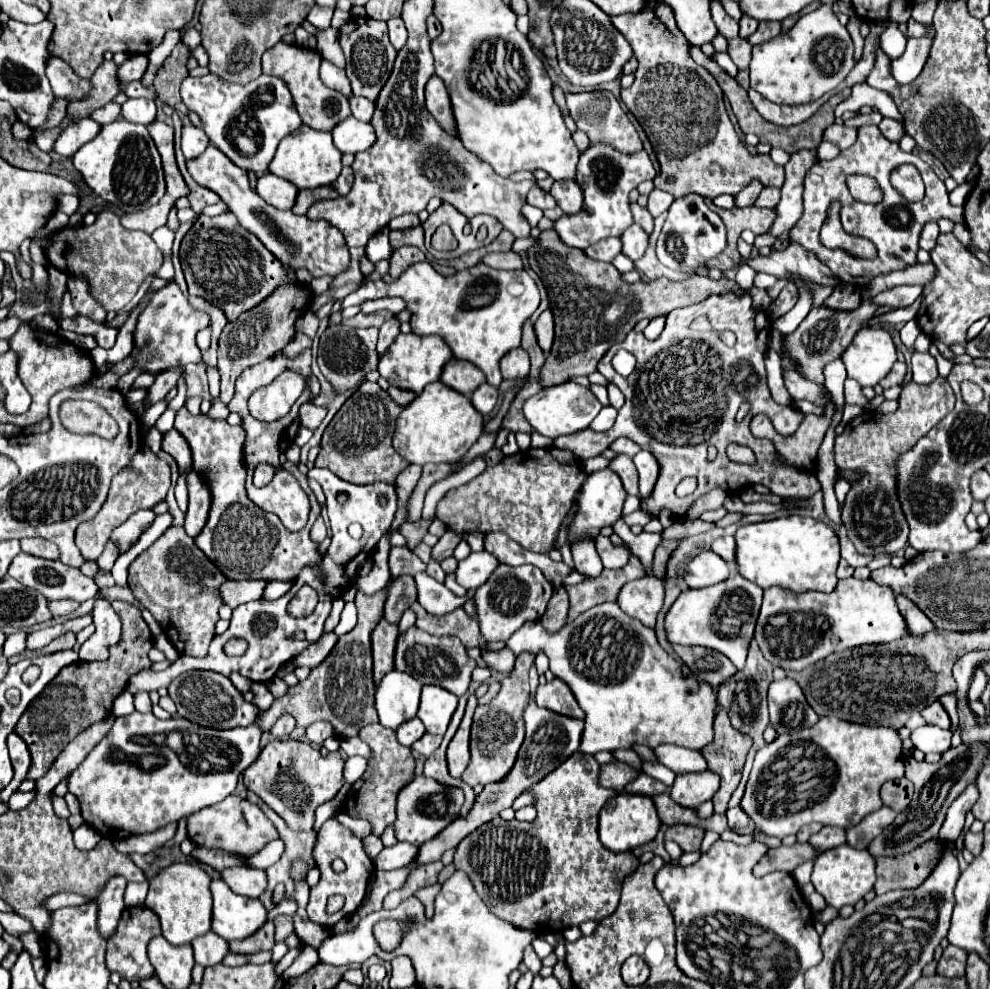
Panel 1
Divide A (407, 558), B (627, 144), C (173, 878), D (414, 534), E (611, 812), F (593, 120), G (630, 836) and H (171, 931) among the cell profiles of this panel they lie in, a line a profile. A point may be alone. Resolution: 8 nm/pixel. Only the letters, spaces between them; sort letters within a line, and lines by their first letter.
A
B F
C H
D
E G

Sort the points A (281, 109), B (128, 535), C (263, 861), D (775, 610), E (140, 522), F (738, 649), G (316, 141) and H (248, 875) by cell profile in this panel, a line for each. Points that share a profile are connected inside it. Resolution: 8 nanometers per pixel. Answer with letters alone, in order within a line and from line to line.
A
B E
C
D
F
G
H

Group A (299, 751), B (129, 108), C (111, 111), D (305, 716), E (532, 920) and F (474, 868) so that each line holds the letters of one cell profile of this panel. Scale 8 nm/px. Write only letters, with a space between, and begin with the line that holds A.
A
B
C
D
E F

